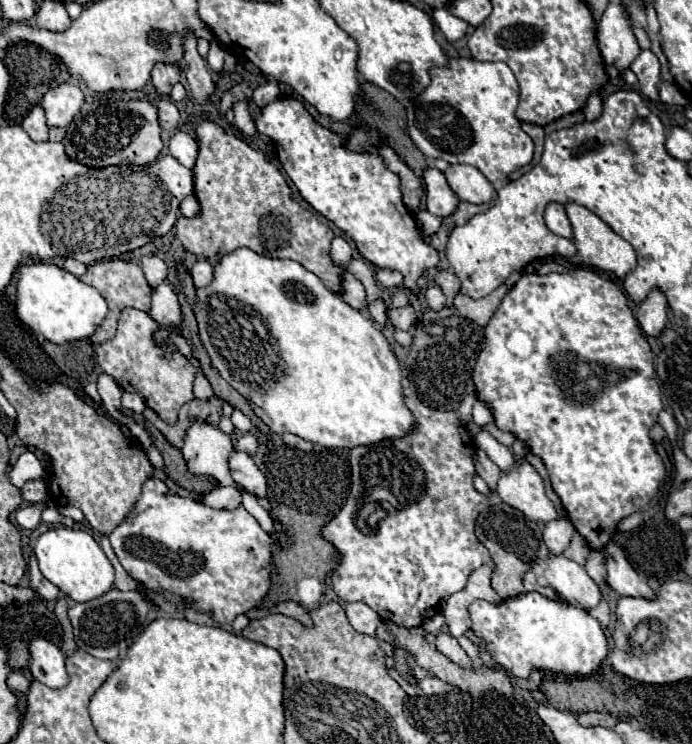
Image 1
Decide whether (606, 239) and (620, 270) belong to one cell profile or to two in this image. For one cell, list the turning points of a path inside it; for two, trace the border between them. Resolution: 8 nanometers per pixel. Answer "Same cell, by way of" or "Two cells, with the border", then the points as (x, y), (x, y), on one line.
Same cell, by way of (606, 258)

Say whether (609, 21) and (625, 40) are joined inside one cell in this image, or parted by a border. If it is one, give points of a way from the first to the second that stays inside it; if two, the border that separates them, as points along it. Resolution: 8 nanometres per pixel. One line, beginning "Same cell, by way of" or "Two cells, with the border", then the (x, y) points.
Same cell, by way of (626, 35)

